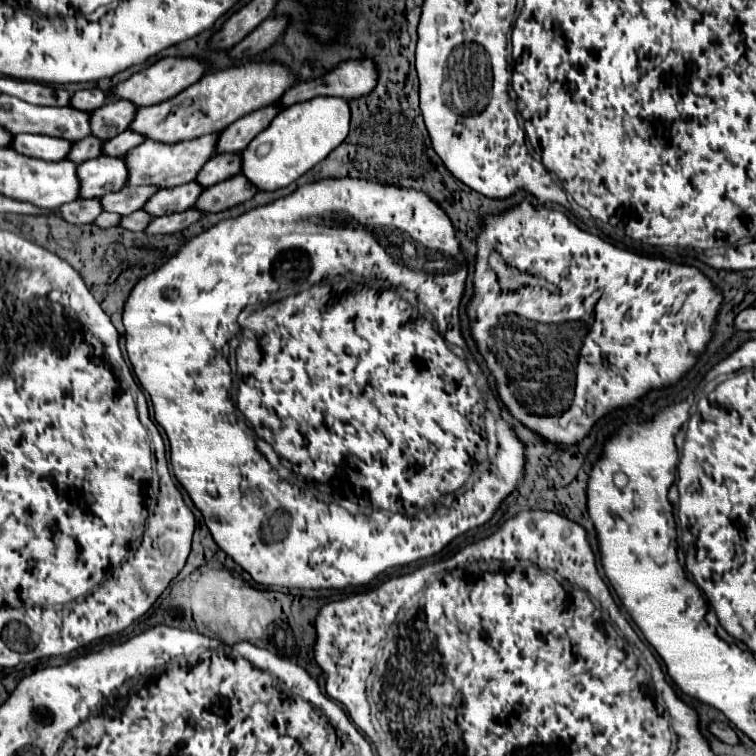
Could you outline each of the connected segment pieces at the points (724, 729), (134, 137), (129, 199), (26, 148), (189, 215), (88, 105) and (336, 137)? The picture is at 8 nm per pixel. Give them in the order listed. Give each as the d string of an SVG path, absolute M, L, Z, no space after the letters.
M711 723L709 729L711 729L711 733L713 733L715 737L719 737L721 741L725 741L725 743L729 743L729 745L739 745L739 743L741 743L741 741L739 741L739 735L737 735L727 723Z
M127 129L127 131L119 133L117 137L113 137L113 139L105 141L105 155L111 155L111 157L121 157L121 155L125 155L127 151L131 151L133 147L141 145L143 141L145 141L145 137L143 137L141 133Z
M137 185L137 187L123 187L117 193L107 193L101 197L105 211L115 211L119 215L129 215L137 209L143 209L143 205L149 201L151 195L155 195L159 187L153 185Z
M15 135L13 145L17 153L27 157L37 157L45 161L61 161L73 149L73 141L63 137L43 137L43 135Z
M197 207L185 209L181 213L171 213L171 215L163 215L163 217L155 217L155 221L151 221L147 233L175 233L175 231L183 231L187 229L191 223L197 223L199 217L203 217L203 211L199 211Z
M89 89L89 91L77 91L71 97L71 105L75 105L77 109L89 109L95 111L99 109L99 105L103 105L107 101L107 93L101 89Z
M315 97L285 107L271 125L259 133L243 151L243 175L261 191L275 191L297 181L311 167L321 163L335 147L339 147L351 123L349 103L339 97Z

